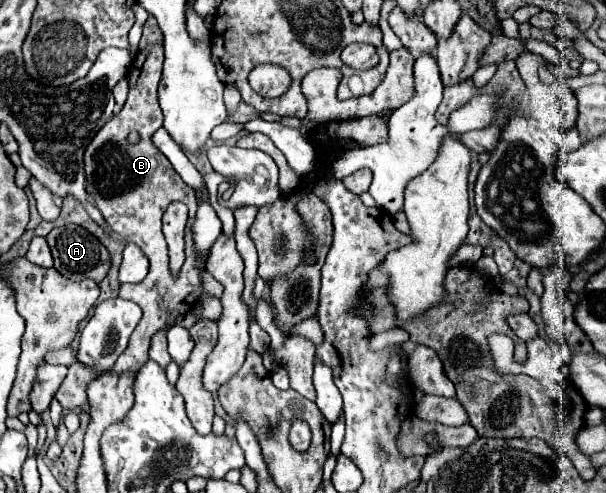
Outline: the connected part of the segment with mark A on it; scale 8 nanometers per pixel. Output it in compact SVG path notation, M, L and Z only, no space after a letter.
M64 224L54 228L48 236L48 246L52 250L54 256L54 268L72 280L82 280L82 278L92 278L96 282L100 282L108 270L110 270L110 252L106 250L106 246L94 236L90 234L86 228L78 226L78 224Z

